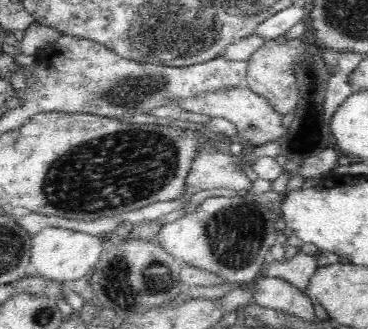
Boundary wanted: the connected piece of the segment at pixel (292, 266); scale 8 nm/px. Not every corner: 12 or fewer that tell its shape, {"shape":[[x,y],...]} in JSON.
{"shape":[[298,252],[278,262],[267,253],[262,274],[288,281],[307,293],[319,265],[315,255]]}

